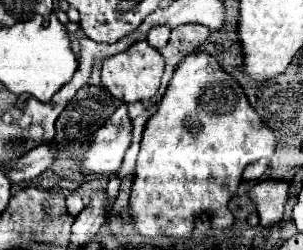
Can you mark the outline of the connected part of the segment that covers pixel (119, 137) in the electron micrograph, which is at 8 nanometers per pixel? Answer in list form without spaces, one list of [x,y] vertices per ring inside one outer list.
[[[121,102],[113,112],[113,116],[95,132],[89,146],[79,154],[79,160],[83,162],[81,164],[83,172],[117,172],[121,168],[127,148],[131,146],[131,138],[133,138],[133,122],[127,114],[127,104]]]

